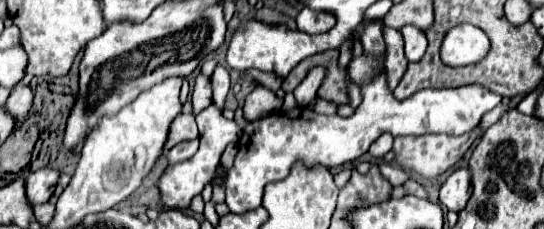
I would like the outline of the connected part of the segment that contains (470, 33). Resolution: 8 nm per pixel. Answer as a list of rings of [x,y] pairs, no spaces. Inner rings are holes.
[[[458,24],[446,34],[440,58],[446,66],[468,66],[490,52],[490,38],[472,24]]]

